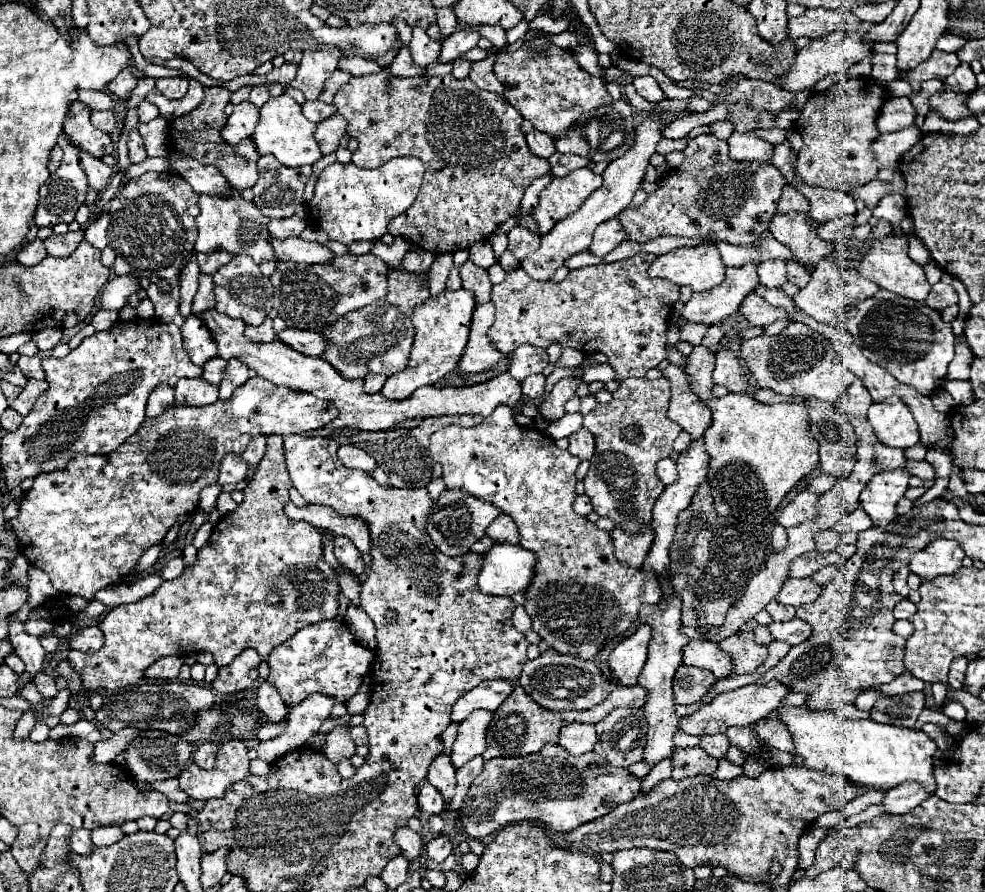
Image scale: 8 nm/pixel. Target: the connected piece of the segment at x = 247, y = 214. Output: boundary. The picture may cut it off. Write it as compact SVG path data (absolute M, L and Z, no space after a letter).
M234 190L230 198L210 198L208 194L202 194L200 216L196 218L196 226L198 226L196 252L212 252L224 248L232 254L248 254L254 258L256 264L264 260L276 260L272 246L266 242L268 218L260 212L260 208L254 202L244 200L238 190Z

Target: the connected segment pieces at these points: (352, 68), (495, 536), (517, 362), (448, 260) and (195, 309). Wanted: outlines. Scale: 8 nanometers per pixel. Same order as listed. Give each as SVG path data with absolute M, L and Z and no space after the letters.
M340 58L340 64L338 64L338 70L344 70L348 72L350 76L362 76L362 74L374 74L378 70L382 70L376 62L368 62L364 58Z
M500 514L488 528L486 528L486 536L490 536L496 542L510 542L510 544L518 544L518 530L516 524L510 516Z
M518 346L518 350L510 352L508 356L508 372L518 382L524 382L530 374L542 374L542 370L548 366L548 354L544 348L536 346Z
M452 254L436 256L430 268L430 296L438 296L446 288L446 278L452 268Z
M200 274L198 292L196 292L196 298L192 304L192 314L198 316L200 312L210 310L210 308L214 308L214 282L212 282L212 276Z

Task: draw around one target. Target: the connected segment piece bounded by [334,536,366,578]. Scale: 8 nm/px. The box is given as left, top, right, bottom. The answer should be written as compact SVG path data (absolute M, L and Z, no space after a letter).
M336 536L334 538L336 546L334 546L334 554L336 554L336 560L338 564L342 564L346 570L350 570L356 578L360 578L366 570L366 564L362 562L362 556L360 552L356 550L354 544L350 544L348 538L342 538L342 536Z

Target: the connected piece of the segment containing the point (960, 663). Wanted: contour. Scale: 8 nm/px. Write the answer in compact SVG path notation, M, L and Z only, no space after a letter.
M964 656L956 658L952 664L950 664L950 672L948 672L948 684L952 688L962 688L962 682L964 682L964 674L966 674L966 666L968 666L968 660Z

